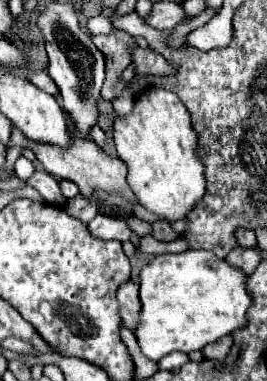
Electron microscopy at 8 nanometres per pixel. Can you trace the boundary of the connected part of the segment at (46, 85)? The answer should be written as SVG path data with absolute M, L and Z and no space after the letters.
M34 73L34 75L30 75L28 77L36 87L40 87L40 89L44 89L46 93L52 93L52 95L58 95L58 87L54 85L54 81L48 77L48 75L38 75L38 73Z

